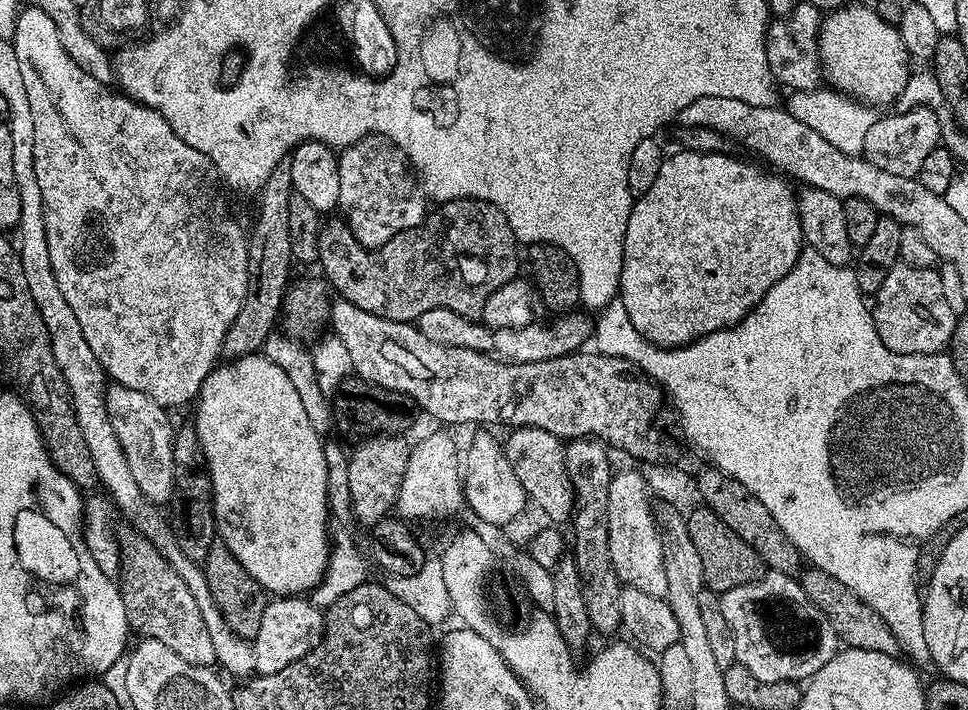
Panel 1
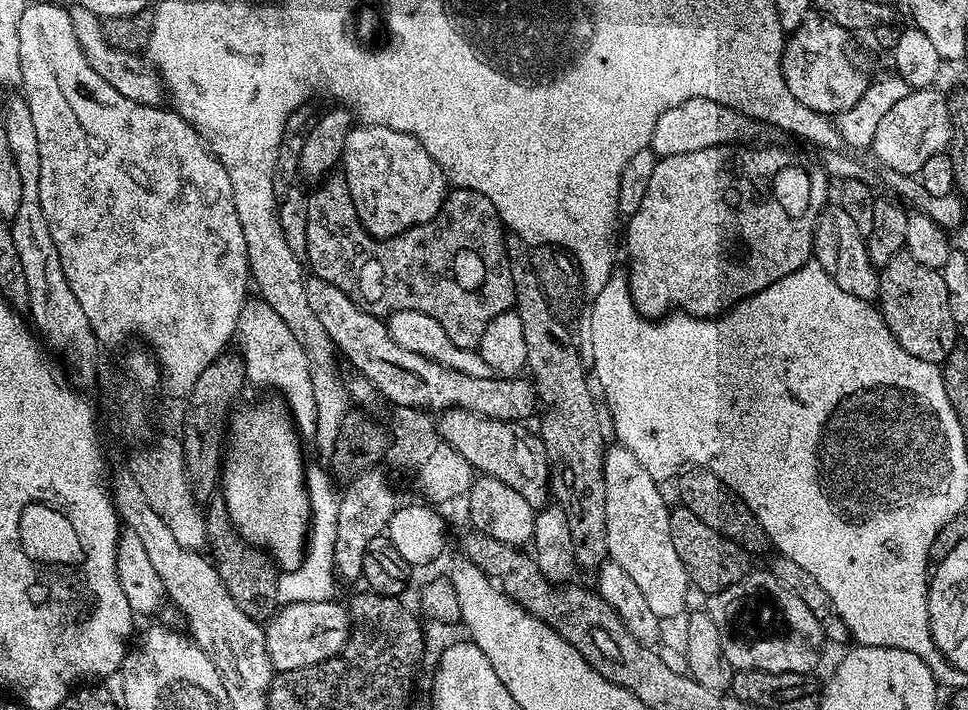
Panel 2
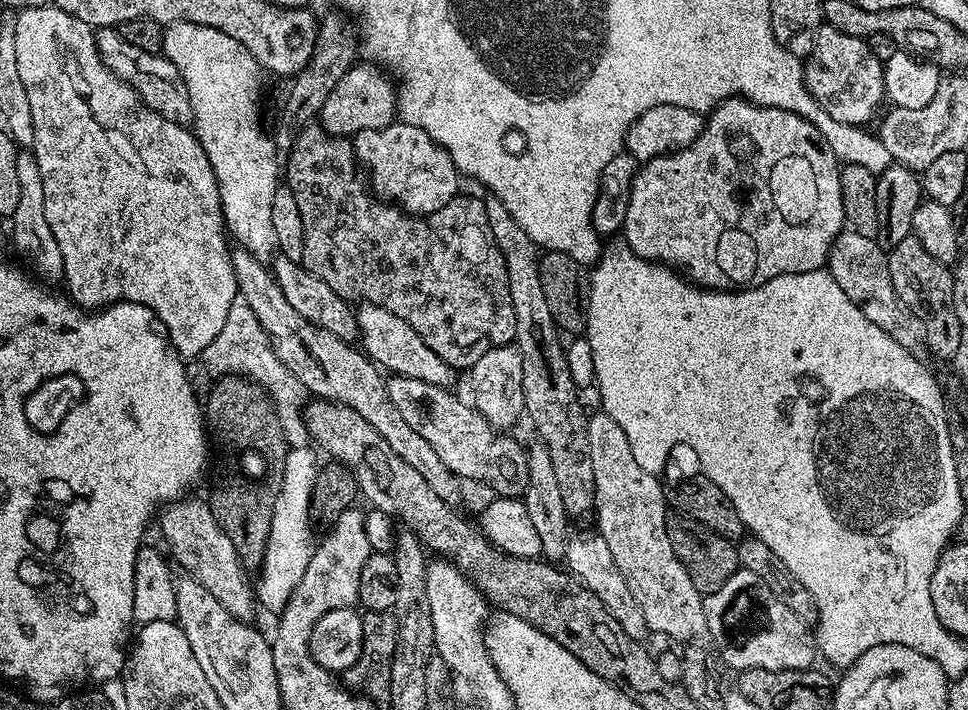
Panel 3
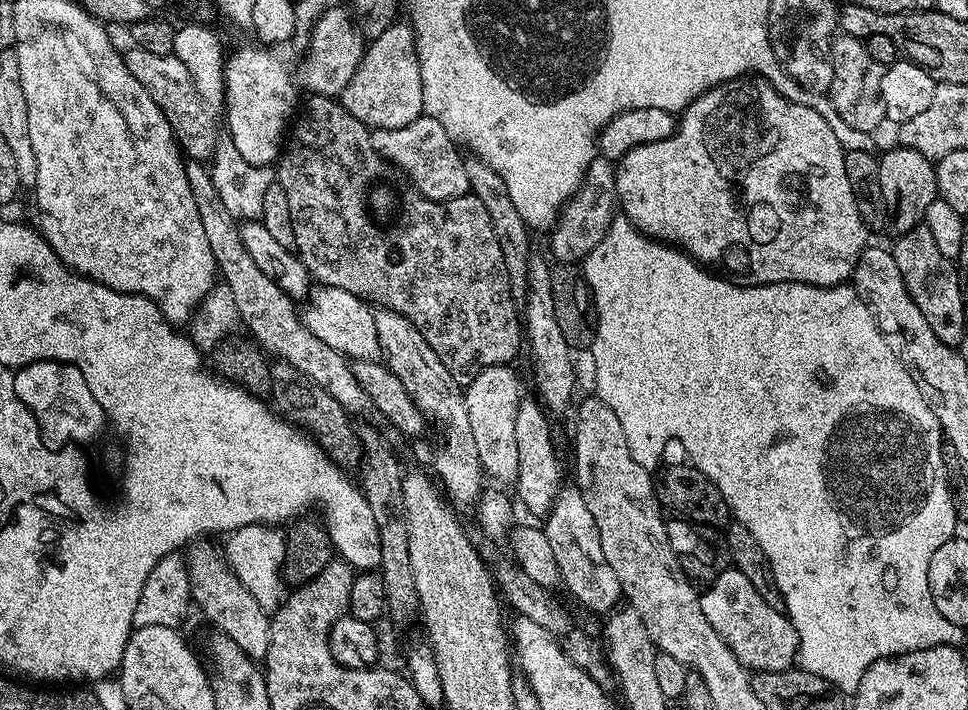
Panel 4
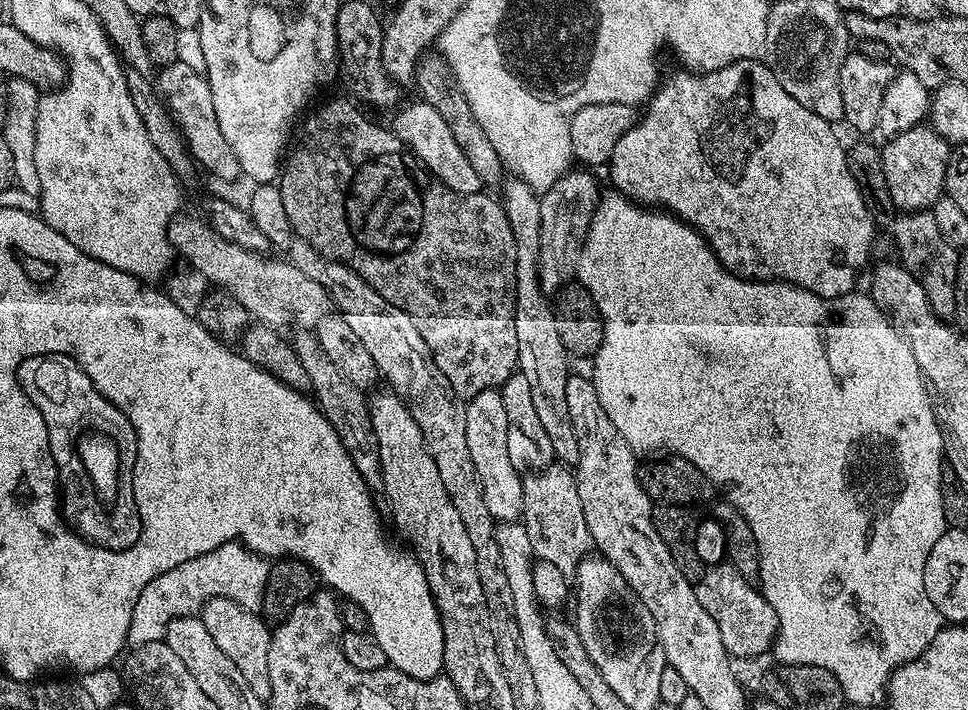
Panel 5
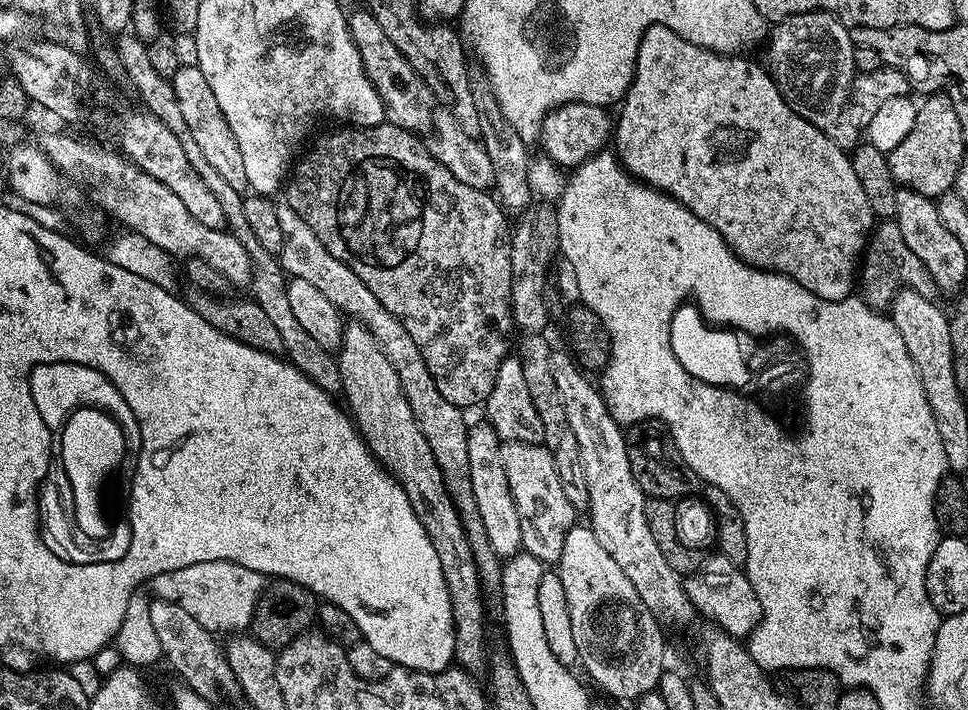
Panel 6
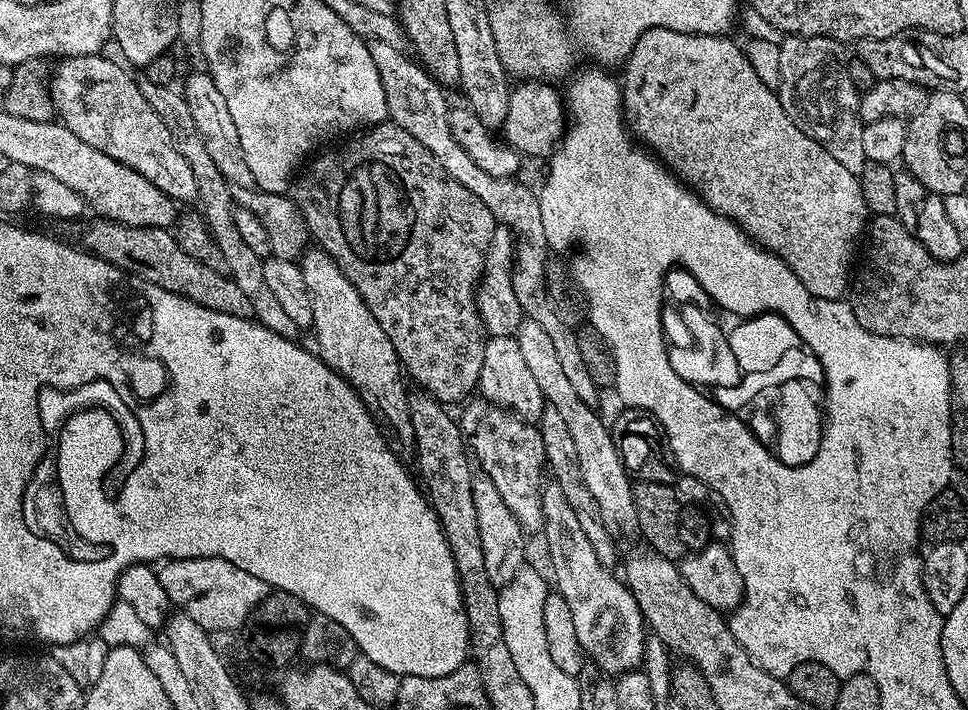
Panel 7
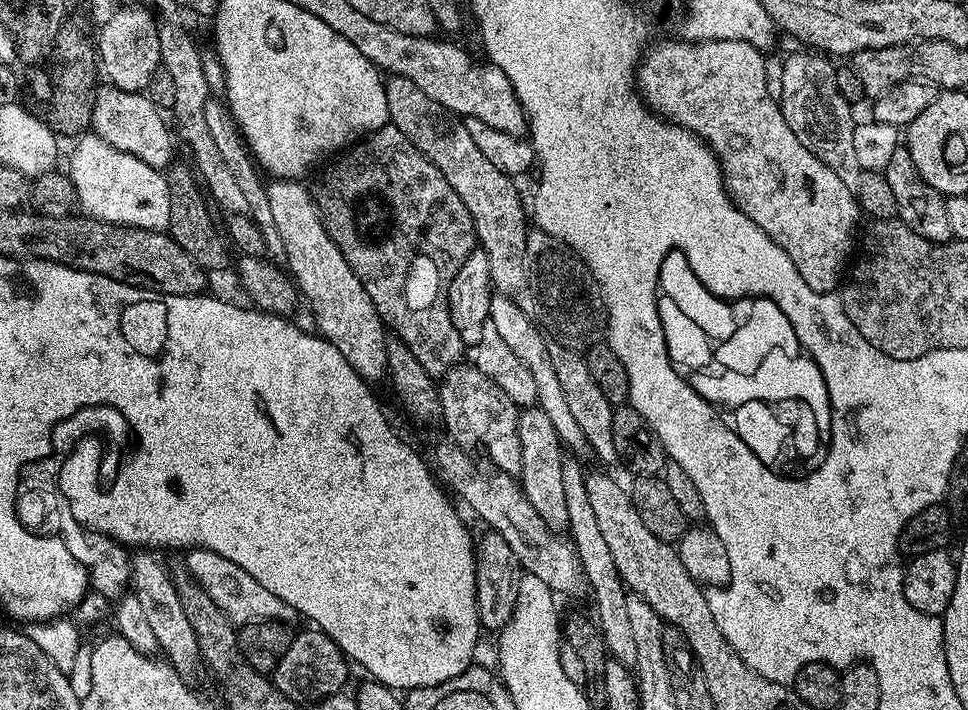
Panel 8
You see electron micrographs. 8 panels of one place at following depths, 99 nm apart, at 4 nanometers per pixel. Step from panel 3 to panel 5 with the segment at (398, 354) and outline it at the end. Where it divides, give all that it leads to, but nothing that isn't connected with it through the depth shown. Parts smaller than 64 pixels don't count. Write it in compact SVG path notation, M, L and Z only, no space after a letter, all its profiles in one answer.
M177 215L168 227L168 240L173 249L188 259L187 267L202 274L209 285L229 292L242 306L246 306L249 317L273 326L284 326L290 319L304 330L315 329L333 311L332 297L318 282L306 278L302 270L289 264L287 259L266 260L265 255L250 250L242 250L242 246L234 246L234 242L226 242L219 236L207 219L196 216Z

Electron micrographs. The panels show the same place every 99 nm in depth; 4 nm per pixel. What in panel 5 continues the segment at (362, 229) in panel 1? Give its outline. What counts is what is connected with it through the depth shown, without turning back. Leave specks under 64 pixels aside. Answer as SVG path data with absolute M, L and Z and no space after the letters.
M423 102L406 104L395 113L397 116L390 121L392 133L419 158L421 164L432 175L440 179L450 190L462 194L474 194L481 191L482 185L478 178L478 170L470 166L466 154L462 154L462 146L454 142L454 134L450 134L450 126L446 126L446 118L442 118L442 114L438 114L438 110L434 110L434 106L429 104Z

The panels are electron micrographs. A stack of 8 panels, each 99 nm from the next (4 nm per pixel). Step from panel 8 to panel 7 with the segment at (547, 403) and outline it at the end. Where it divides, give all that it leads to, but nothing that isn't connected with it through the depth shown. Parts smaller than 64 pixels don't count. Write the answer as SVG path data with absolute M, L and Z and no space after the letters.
M525 319L515 329L514 335L521 348L529 369L534 373L534 379L538 381L538 387L542 390L545 401L562 414L566 421L566 427L574 438L578 449L578 462L582 462L582 478L586 482L586 490L594 494L594 502L598 502L602 522L607 526L608 531L613 534L619 532L633 531L636 528L636 511L634 510L634 498L632 490L634 487L633 477L624 469L622 458L612 441L612 434L609 425L600 421L600 416L593 405L582 402L578 398L574 385L566 378L562 366L558 363L558 350L554 350L554 342L538 322Z

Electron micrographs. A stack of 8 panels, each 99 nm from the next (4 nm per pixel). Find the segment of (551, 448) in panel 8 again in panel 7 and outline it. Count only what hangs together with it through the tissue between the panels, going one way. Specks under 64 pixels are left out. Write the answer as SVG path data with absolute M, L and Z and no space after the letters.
M548 482L543 485L543 490L542 537L548 547L548 556L552 559L551 579L555 591L570 606L583 655L613 678L637 671L643 665L650 632L634 594L619 575L613 574L602 566L602 562L598 562L598 554L594 554L590 538L586 538L568 499L562 495L562 486Z

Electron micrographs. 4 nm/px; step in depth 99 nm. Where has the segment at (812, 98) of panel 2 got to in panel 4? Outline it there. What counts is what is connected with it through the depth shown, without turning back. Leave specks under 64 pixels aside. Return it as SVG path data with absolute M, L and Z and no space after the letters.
M837 35L832 41L832 65L834 78L830 99L834 110L854 130L875 133L880 123L885 123L884 99L882 98L882 74L885 67L870 58L865 41L853 36Z

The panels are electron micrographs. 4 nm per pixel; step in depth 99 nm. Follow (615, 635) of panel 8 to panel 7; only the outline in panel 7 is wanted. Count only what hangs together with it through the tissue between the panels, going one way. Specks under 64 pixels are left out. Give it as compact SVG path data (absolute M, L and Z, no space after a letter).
M545 403L538 427L542 434L544 458L551 477L558 486L562 486L562 495L568 499L574 515L578 517L578 522L582 526L582 531L586 533L586 538L590 538L590 546L594 546L594 554L598 554L598 562L602 562L604 568L615 569L616 546L612 542L614 536L602 522L600 507L598 502L594 502L594 494L586 490L586 482L582 478L582 462L578 462L578 449L574 438L570 435L570 430L566 427L566 421L562 419L562 414L558 414L558 410L554 410L552 404Z

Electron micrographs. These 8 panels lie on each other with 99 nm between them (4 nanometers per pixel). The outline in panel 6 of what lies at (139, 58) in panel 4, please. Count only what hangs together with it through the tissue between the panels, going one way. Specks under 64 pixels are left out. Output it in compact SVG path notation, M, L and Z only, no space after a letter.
M195 64L183 65L178 70L178 74L172 76L171 82L174 86L174 98L178 102L178 107L182 109L182 118L186 118L186 126L190 126L190 135L194 137L195 144L201 148L202 154L208 159L210 166L214 166L214 171L227 184L234 186L234 190L238 190L242 194L247 193L249 187L242 150L238 150L238 141L235 140L230 125L227 124L226 118L222 118L222 109L218 107L218 102L214 98L214 93L210 91L210 85L206 83L206 77L202 74L202 70Z

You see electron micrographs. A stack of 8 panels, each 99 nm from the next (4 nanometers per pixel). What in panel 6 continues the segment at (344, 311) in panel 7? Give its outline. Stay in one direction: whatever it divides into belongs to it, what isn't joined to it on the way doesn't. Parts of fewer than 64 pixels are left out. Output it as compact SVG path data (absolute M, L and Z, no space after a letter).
M359 322L345 323L344 338L338 349L338 363L343 384L342 396L348 399L347 411L360 429L368 449L406 490L406 498L410 498L410 506L414 506L418 522L426 526L426 534L430 534L430 542L434 542L434 550L438 550L446 590L450 590L456 635L455 663L466 672L483 673L490 659L490 648L484 645L486 600L482 595L480 575L460 514L444 485L442 470L430 450L430 442L426 442L426 434L422 434L414 418L414 410L410 410L410 402L406 402L402 382L398 382L398 370L394 370L390 358L386 358L380 349L374 334L370 334L367 326Z

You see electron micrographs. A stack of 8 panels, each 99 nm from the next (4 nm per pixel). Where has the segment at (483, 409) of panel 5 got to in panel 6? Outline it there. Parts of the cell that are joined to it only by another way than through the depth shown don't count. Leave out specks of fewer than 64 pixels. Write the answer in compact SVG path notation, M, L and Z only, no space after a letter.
M488 422L472 424L468 430L468 453L470 454L470 478L474 490L474 500L478 502L478 514L482 514L482 526L486 526L486 538L490 538L490 546L494 554L507 558L522 548L522 526L518 522L518 506L514 506L514 498L510 494L510 484L506 478L506 470L502 468L502 441L496 429Z

